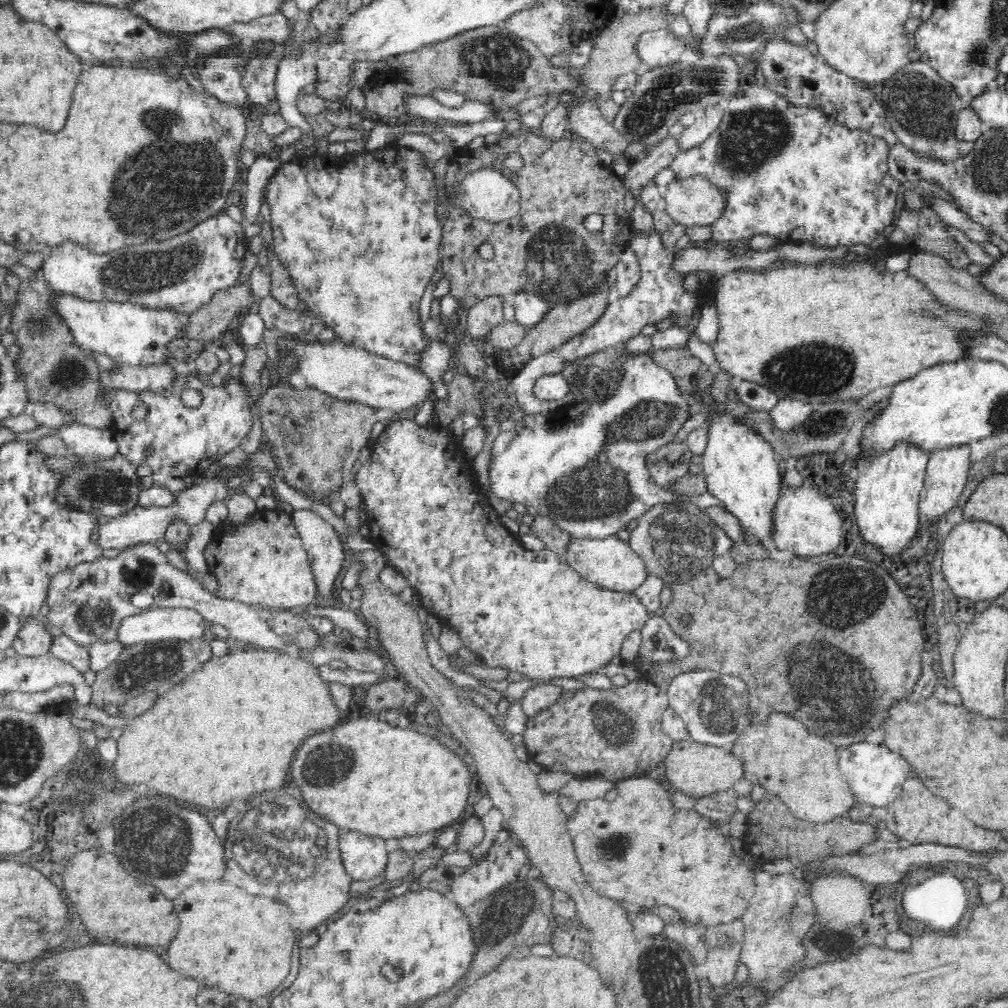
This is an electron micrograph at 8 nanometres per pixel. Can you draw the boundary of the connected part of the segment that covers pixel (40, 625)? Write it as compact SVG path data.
M30 616L22 621L12 647L18 655L38 656L51 650L55 633L56 627L52 627L47 617Z

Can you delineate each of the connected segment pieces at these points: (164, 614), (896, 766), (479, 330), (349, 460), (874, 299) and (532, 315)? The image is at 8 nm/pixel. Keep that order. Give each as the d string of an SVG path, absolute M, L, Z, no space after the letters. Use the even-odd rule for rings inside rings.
M166 607L146 609L142 613L127 617L118 630L118 640L125 647L136 644L148 644L158 641L173 641L174 643L188 643L195 645L210 626L205 617L196 610L186 607Z
M865 740L854 743L854 746L838 748L837 752L839 769L849 784L848 790L854 792L858 802L866 802L870 806L886 806L902 794L902 786L910 772L910 764L902 756L886 750L884 746L872 746Z
M490 295L475 302L464 314L464 321L472 339L484 338L504 318L505 295Z
M288 380L282 384L282 394L276 394L276 388L268 388L264 396L264 388L260 388L260 396L256 398L260 424L262 424L263 442L271 448L276 459L279 473L283 480L300 493L304 492L312 500L327 502L328 496L338 491L342 481L353 475L358 466L359 452L368 446L371 430L377 422L378 409L356 401L346 401L326 394L326 391L314 388L308 390L292 390Z
M867 257L854 261L853 264L834 264L832 261L828 261L826 264L824 262L810 264L782 258L771 268L756 273L753 270L737 268L718 278L713 294L718 313L719 330L716 342L710 346L712 346L720 368L725 370L734 381L750 379L776 393L780 399L782 397L796 398L816 406L822 403L830 404L830 402L860 401L872 390L882 388L882 386L895 385L900 381L912 378L918 374L919 370L924 370L934 363L966 357L966 352L968 352L966 344L974 338L995 336L992 327L990 327L990 318L970 313L966 309L948 306L940 301L938 296L933 294L933 290L927 287L920 278L912 275L908 269L889 271L881 266L879 260L873 261Z
M518 293L510 297L518 323L534 327L544 320L551 309L548 298L536 293Z

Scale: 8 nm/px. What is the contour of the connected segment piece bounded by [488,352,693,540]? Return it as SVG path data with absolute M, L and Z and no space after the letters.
M652 352L630 354L622 358L622 366L624 369L623 377L619 380L619 385L615 387L605 399L600 402L580 400L573 405L565 405L557 410L549 413L532 413L527 415L517 415L516 426L514 432L516 436L510 440L507 448L498 455L491 455L490 464L488 464L488 476L490 480L490 490L503 500L512 503L521 503L523 505L534 506L538 515L546 516L552 519L556 526L564 529L570 534L572 539L583 538L608 538L618 534L626 524L631 524L639 519L644 513L648 512L657 504L670 501L673 498L669 488L665 488L658 484L658 481L652 477L650 469L646 467L646 458L650 454L654 454L658 448L669 445L674 442L674 438L678 436L678 432L684 428L684 424L690 420L692 416L692 408L690 408L690 398L680 390L680 385L674 379L674 375L670 373L665 366L660 365L656 359L652 358Z

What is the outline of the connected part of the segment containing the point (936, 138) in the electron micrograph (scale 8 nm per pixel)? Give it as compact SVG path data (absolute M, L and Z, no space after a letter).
M920 60L911 61L885 81L880 98L892 131L910 153L946 165L972 152L972 144L957 136L957 118L964 107L961 98L948 82Z

